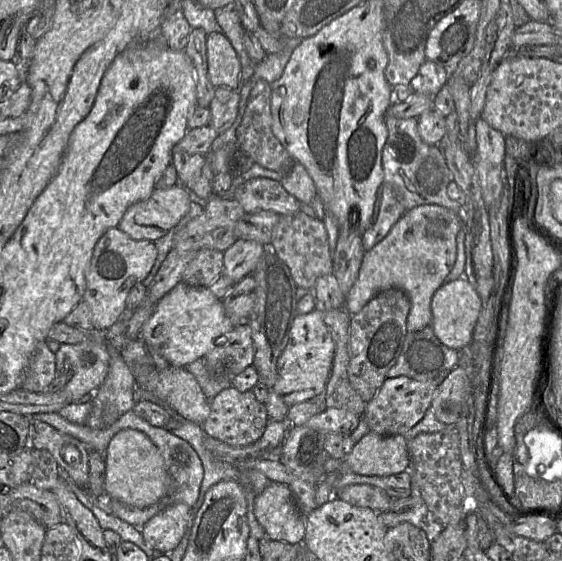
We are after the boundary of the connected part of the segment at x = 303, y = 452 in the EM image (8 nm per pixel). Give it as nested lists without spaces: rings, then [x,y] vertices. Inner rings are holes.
[[[327,408],[312,416],[300,426],[292,426],[281,446],[280,462],[291,472],[291,482],[288,484],[299,511],[306,517],[316,508],[316,489],[318,484],[327,476],[325,463],[332,458],[324,448],[325,437],[330,433],[340,433],[350,437],[357,428],[362,415],[357,415],[343,408]]]

